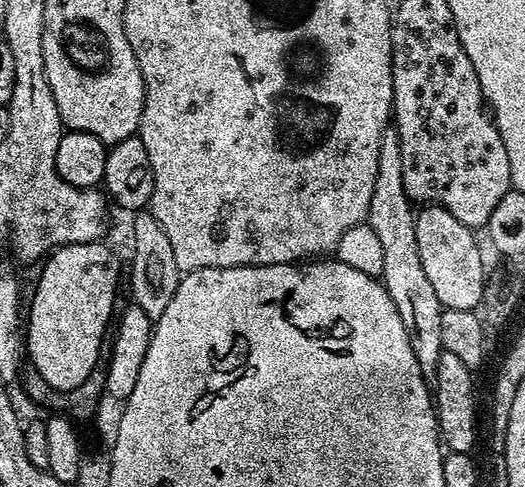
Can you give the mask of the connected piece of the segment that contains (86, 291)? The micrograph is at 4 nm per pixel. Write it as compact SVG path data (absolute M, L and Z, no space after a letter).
M95 242L92 244L65 244L63 248L56 248L53 252L49 253L45 257L44 263L41 265L42 268L42 277L38 280L38 289L34 292L34 301L30 304L30 312L29 312L29 304L28 304L28 323L24 328L24 348L28 353L28 360L32 363L33 371L38 372L40 378L44 380L48 384L48 386L55 388L56 390L60 390L61 392L67 392L68 390L72 390L73 388L79 388L81 384L84 382L86 378L90 374L92 374L92 370L96 367L97 364L100 363L101 354L104 352L104 344L102 348L102 339L107 339L108 336L108 328L106 332L106 323L111 320L115 315L114 312L114 295L118 292L118 260L119 257L115 255L113 251L105 243Z

